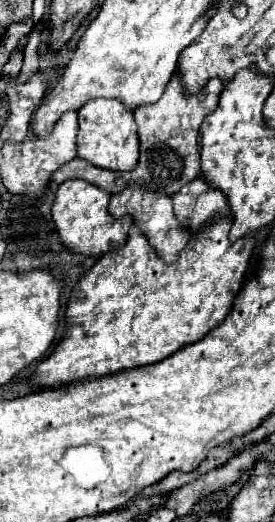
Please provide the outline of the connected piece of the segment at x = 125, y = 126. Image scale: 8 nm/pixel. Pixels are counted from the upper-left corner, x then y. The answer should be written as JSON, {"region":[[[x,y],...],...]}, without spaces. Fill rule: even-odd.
{"region":[[[93,98],[79,110],[79,136],[77,136],[79,156],[87,162],[107,168],[107,170],[133,170],[139,160],[139,136],[137,124],[133,120],[133,110],[129,110],[117,98]]]}

